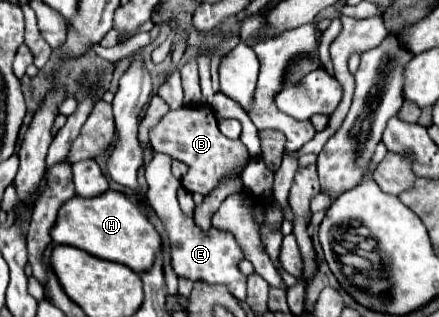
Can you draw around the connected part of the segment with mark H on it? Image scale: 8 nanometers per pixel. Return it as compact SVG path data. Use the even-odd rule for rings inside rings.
M108 190L96 198L74 196L66 200L58 210L58 218L50 234L56 244L68 244L96 258L124 264L136 274L142 274L142 270L150 270L150 266L154 266L154 258L162 244L160 234L150 220L124 194L114 190Z

